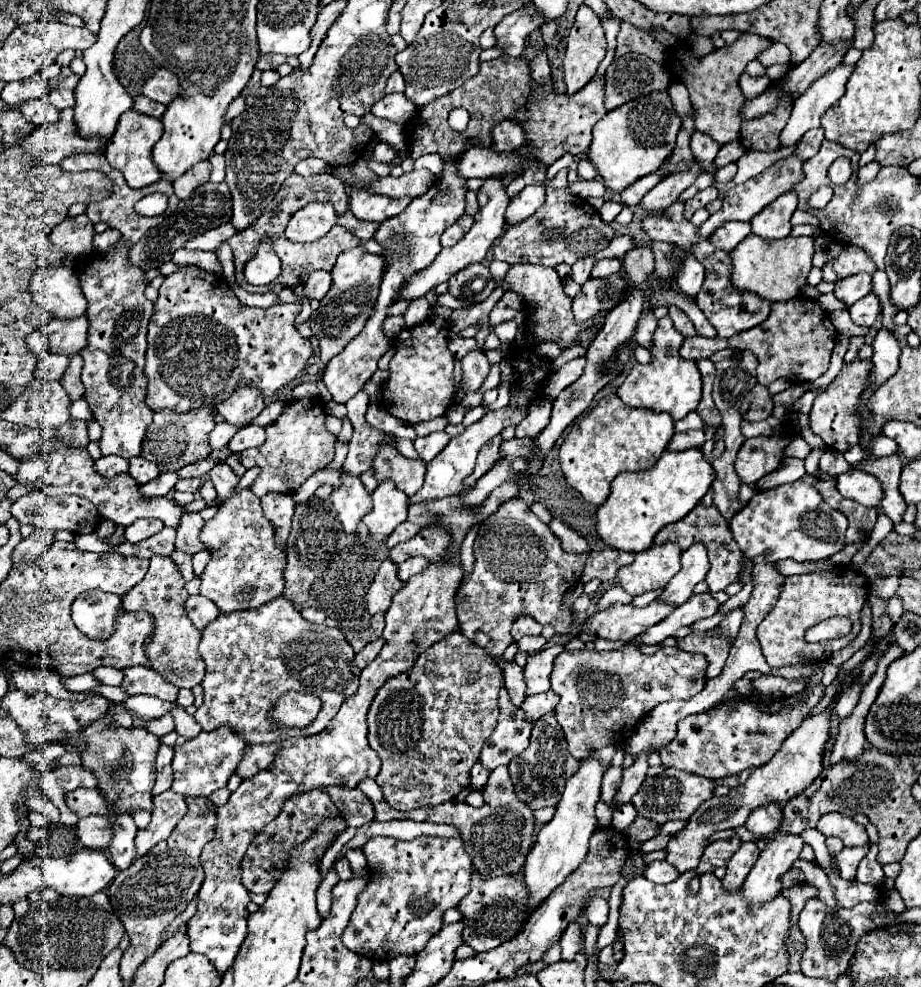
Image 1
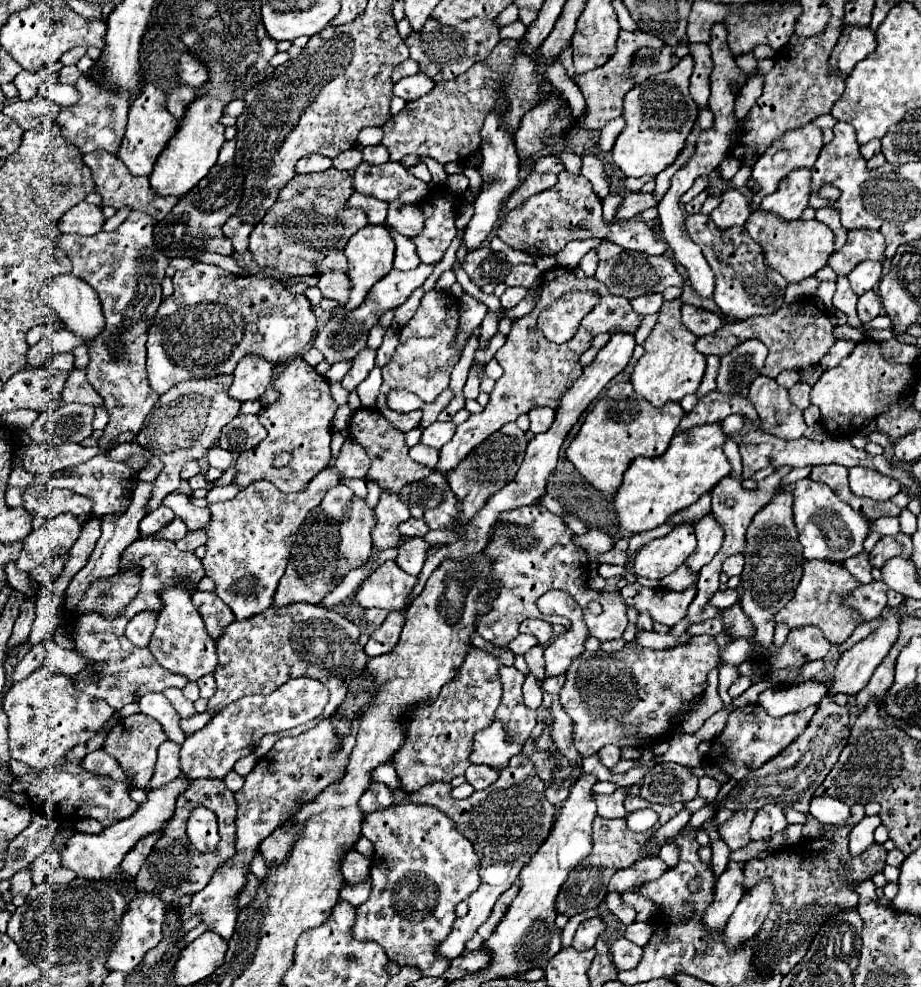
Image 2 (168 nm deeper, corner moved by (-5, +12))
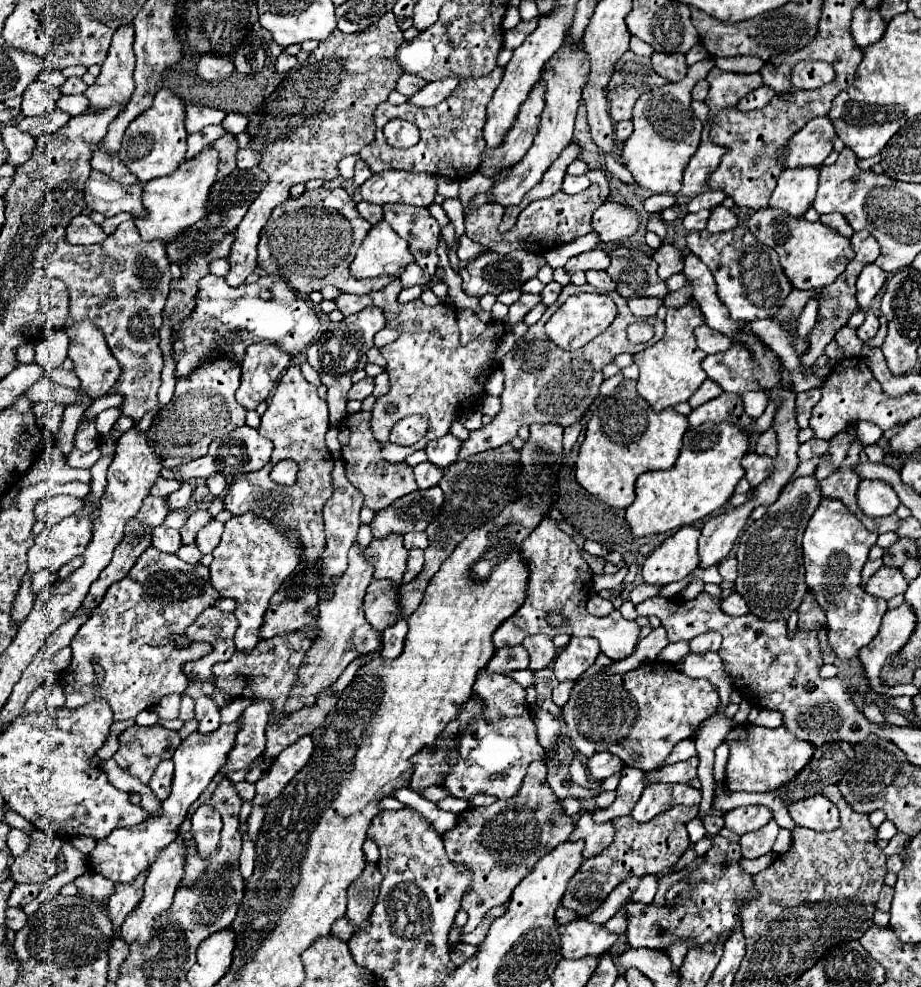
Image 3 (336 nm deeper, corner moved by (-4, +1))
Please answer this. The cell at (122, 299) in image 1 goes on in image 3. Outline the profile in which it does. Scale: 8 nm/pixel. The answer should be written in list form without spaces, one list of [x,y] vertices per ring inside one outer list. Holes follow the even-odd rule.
[[[127,221],[97,245],[71,245],[61,239],[47,257],[47,271],[69,289],[69,317],[91,321],[105,335],[121,367],[121,377],[111,393],[121,393],[125,397],[121,405],[123,413],[139,421],[147,411],[157,407],[157,389],[161,385],[163,357],[159,353],[159,329],[171,283],[165,245],[161,241],[145,243],[135,223]]]

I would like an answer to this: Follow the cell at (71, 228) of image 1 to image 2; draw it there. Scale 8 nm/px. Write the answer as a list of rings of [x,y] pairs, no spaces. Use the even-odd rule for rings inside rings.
[[[80,202],[60,218],[58,226],[62,234],[92,236],[92,234],[98,234],[98,230],[102,230],[102,224],[104,224],[104,216],[100,206]]]

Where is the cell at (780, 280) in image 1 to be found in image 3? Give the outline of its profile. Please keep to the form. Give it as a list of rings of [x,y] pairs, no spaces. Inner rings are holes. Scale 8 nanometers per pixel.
[[[767,207],[755,211],[749,219],[749,229],[753,235],[757,235],[757,239],[761,239],[761,243],[771,245],[777,251],[785,275],[797,289],[821,289],[833,283],[855,257],[851,241],[837,233],[833,227],[827,227],[821,221],[809,223],[803,217],[791,217],[779,209]]]

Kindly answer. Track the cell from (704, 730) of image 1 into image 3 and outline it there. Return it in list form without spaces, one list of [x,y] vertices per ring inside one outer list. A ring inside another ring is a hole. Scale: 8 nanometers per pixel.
[[[739,725],[729,733],[729,761],[725,769],[725,787],[729,791],[773,791],[793,781],[811,761],[813,745],[793,739],[785,727],[767,729],[757,725]]]

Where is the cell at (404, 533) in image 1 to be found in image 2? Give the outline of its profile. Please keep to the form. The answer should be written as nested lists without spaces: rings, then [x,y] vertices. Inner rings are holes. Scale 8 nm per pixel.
[[[408,518],[406,522],[400,524],[400,534],[402,536],[422,536],[428,532],[428,526],[424,520],[418,520],[418,518]]]

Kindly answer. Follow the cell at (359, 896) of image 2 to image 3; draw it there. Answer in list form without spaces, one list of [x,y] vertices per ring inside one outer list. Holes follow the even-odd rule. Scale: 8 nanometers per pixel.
[[[343,917],[343,919],[339,919],[339,921],[331,927],[331,935],[333,935],[333,937],[337,937],[337,939],[341,939],[343,943],[347,943],[347,941],[351,939],[351,935],[353,935],[353,929],[349,927],[347,919]]]

